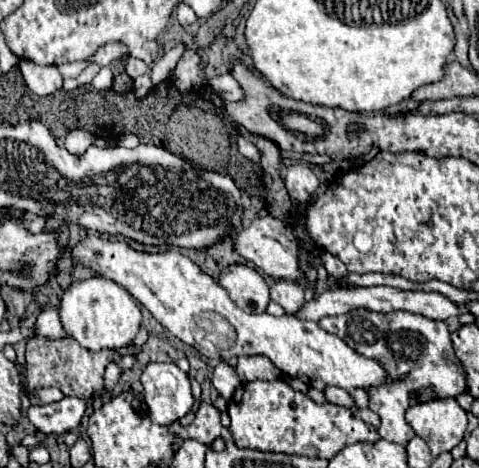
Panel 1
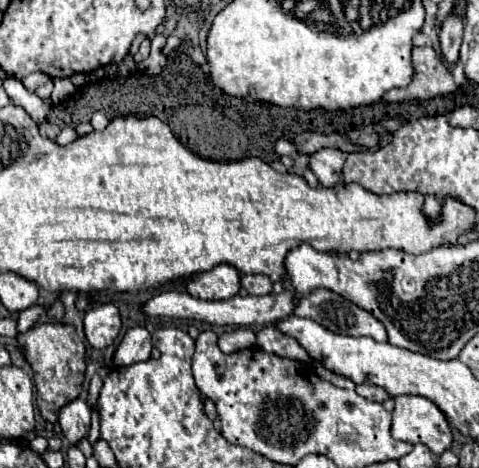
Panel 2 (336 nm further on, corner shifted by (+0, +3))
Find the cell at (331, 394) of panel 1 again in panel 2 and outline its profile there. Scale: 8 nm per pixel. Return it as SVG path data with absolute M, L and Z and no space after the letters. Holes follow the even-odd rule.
M360 384L360 386L356 386L356 392L360 394L360 396L364 396L364 398L368 398L368 400L372 400L372 402L384 402L384 400L388 400L388 398L392 398L384 388L380 388L380 386L366 386L366 384Z

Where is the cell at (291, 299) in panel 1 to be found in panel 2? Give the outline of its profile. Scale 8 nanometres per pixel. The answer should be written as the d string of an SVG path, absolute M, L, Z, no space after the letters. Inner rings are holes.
M244 274L240 276L240 286L252 296L264 296L272 292L272 282L266 274Z

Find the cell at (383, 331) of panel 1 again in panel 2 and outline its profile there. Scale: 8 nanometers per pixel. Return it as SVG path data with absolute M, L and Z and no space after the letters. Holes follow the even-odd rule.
M318 288L302 298L296 300L296 306L294 306L294 316L300 316L300 318L308 318L308 320L314 320L318 322L320 326L328 328L330 332L336 332L336 334L348 334L348 336L370 336L370 338L376 338L378 342L386 342L386 330L384 326L380 326L380 322L368 314L366 310L358 308L356 304L348 302L346 298L342 298L340 294L336 292L330 292L326 288Z

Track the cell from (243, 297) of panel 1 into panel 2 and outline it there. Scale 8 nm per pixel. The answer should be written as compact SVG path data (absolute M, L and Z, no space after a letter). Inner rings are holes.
M220 264L208 272L194 274L186 280L186 290L200 300L228 300L240 290L240 274L228 264Z

